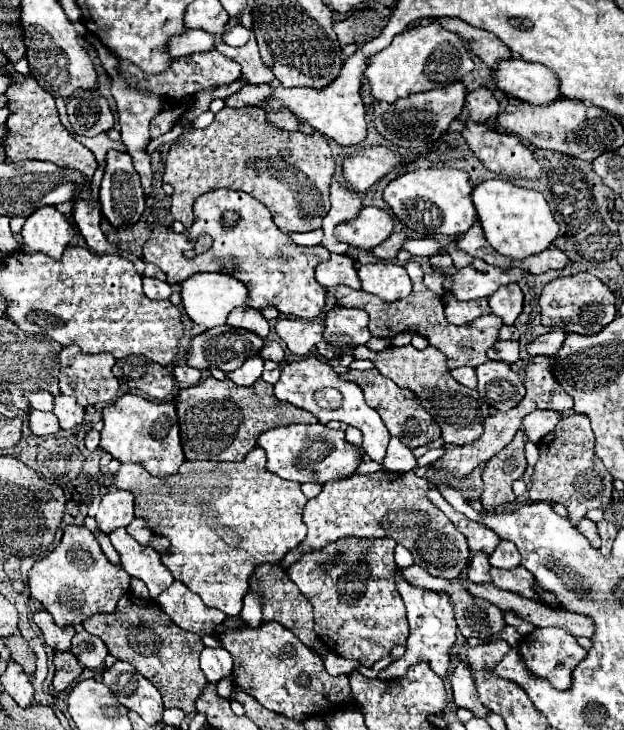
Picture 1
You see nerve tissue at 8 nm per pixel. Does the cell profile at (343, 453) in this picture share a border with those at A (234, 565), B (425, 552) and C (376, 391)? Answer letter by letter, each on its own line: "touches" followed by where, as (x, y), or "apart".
A: touches (274, 472)
B: touches (340, 480)
C: apart

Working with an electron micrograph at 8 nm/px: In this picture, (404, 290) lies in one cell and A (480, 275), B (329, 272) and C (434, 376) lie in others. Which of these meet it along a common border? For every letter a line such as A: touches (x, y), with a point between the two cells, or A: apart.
A: apart
B: touches (358, 276)
C: apart

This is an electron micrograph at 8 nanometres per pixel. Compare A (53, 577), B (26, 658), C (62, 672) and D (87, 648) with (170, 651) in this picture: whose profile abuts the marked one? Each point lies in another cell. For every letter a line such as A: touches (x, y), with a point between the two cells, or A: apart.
A: touches (104, 613)
B: apart
C: apart
D: touches (97, 636)

